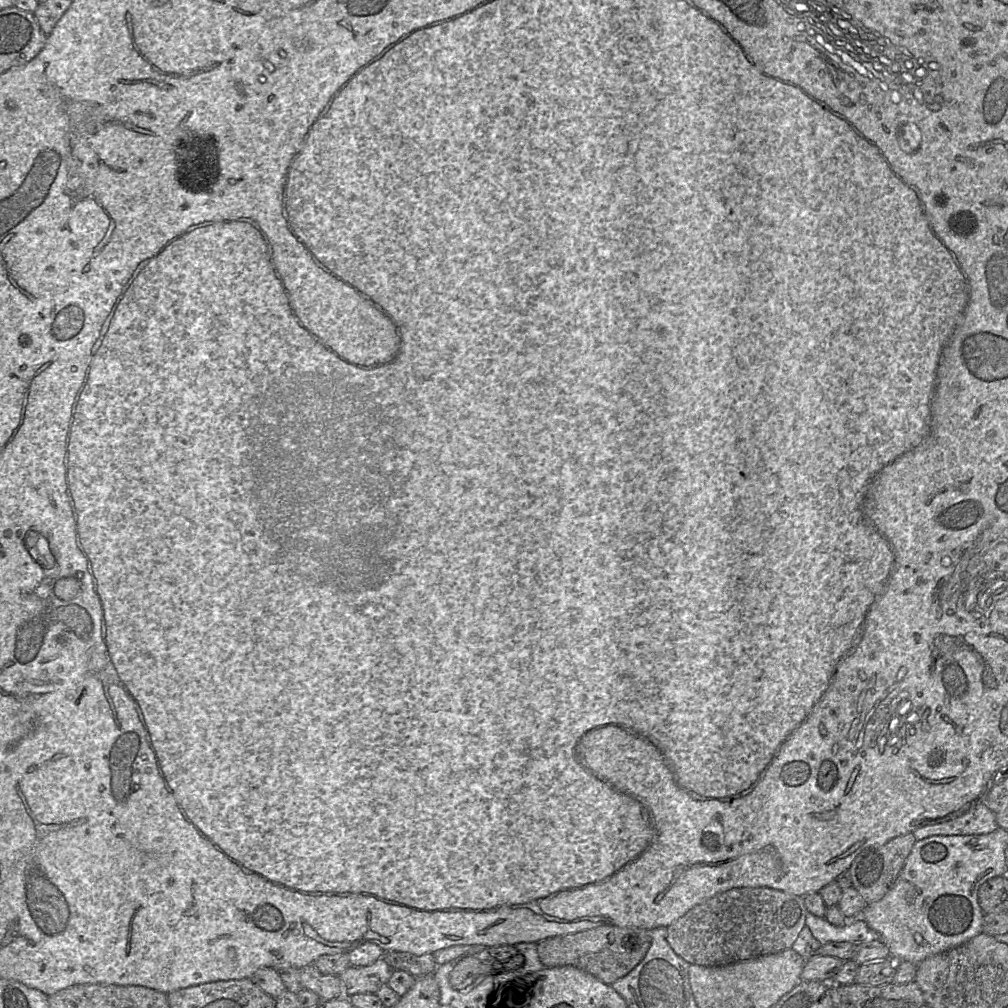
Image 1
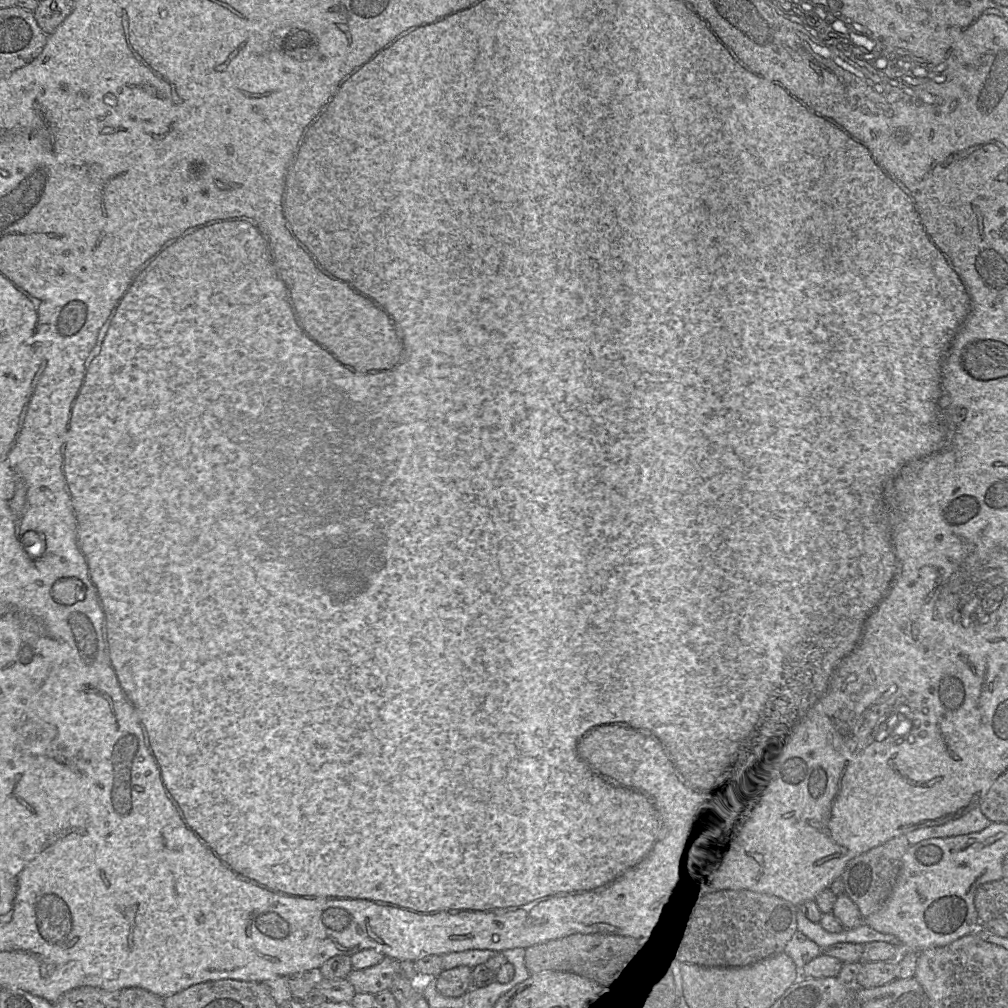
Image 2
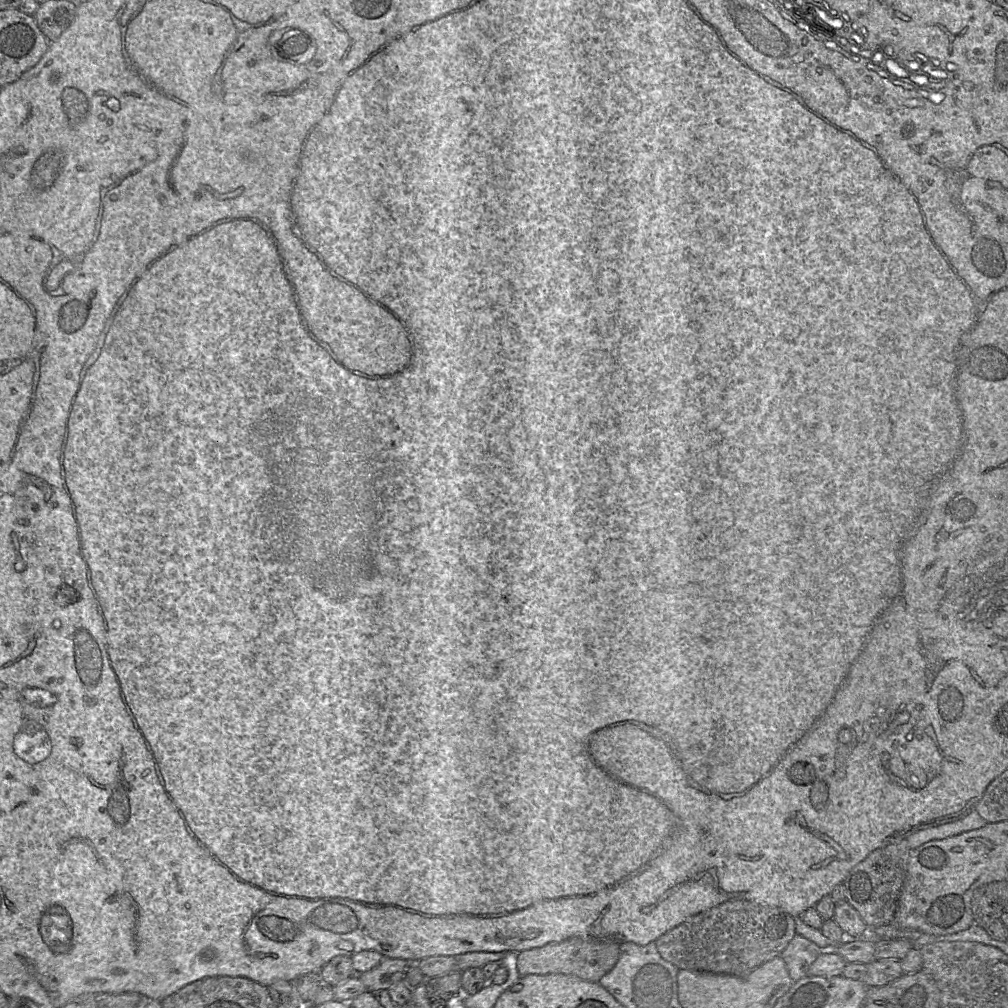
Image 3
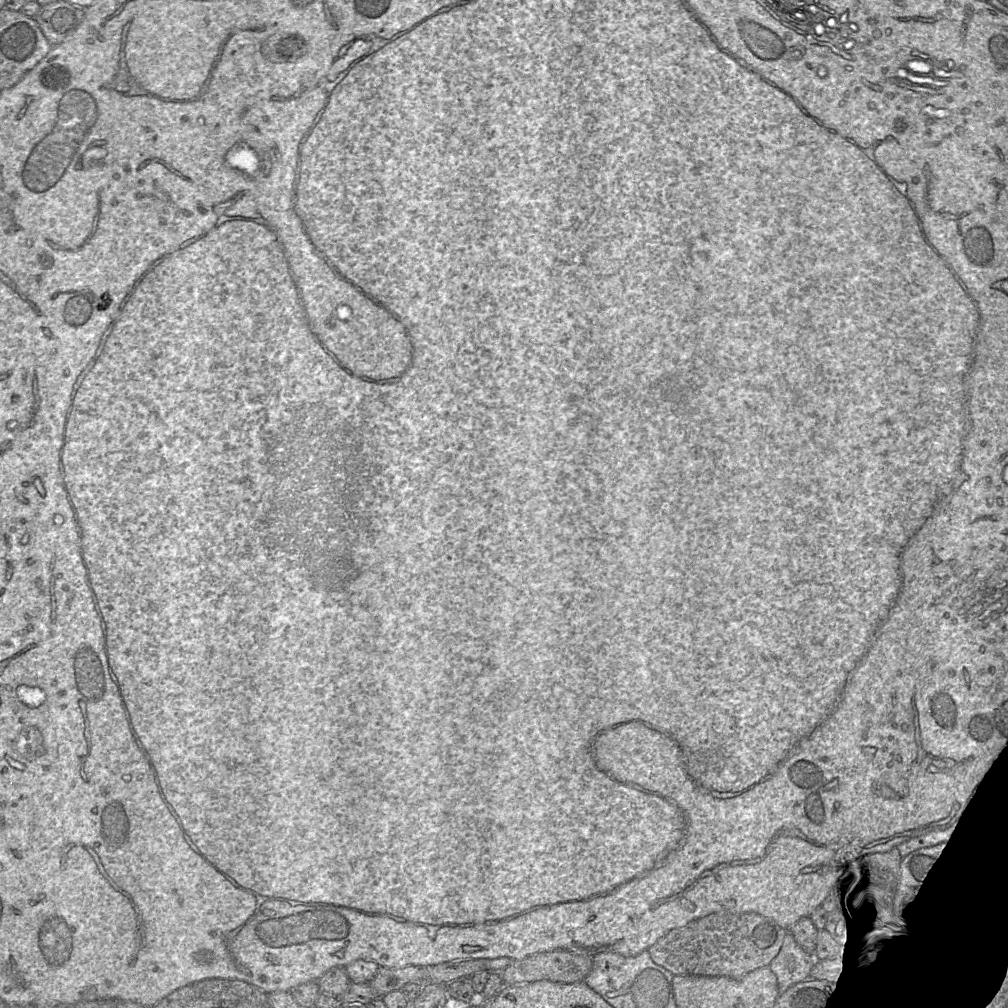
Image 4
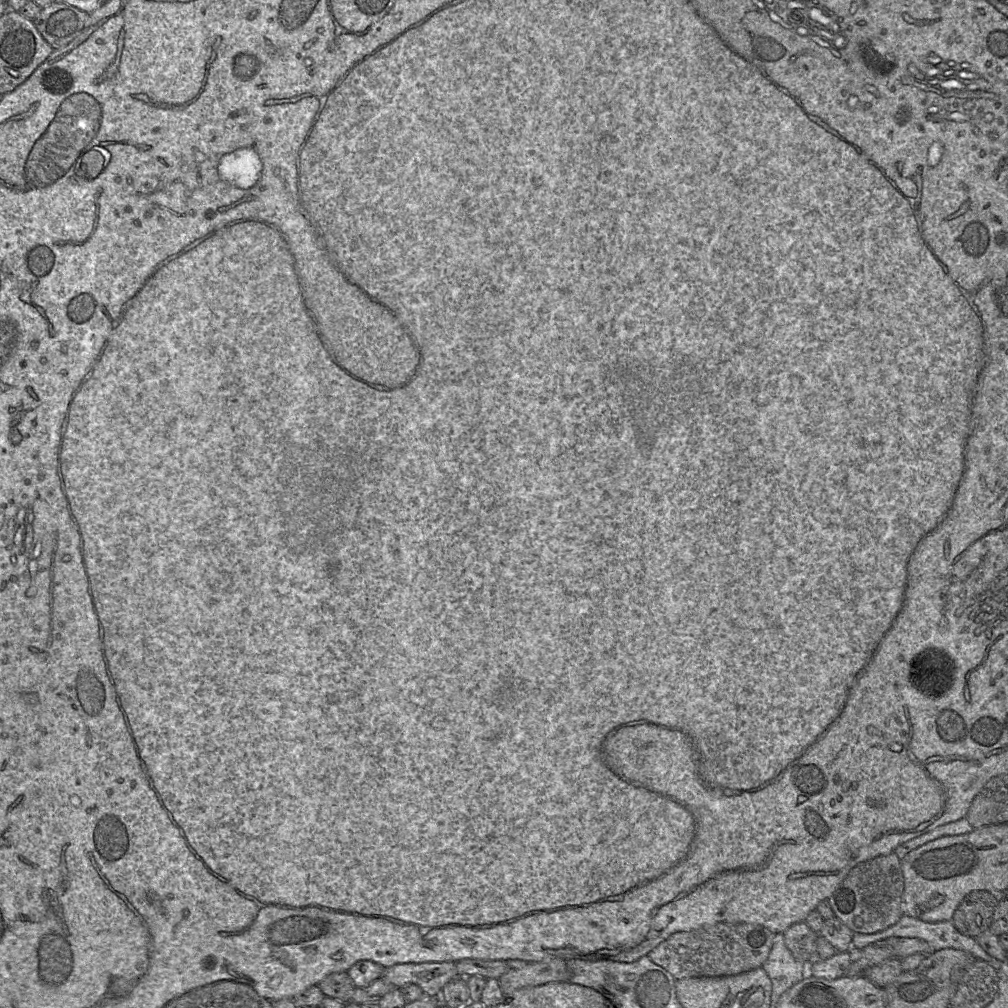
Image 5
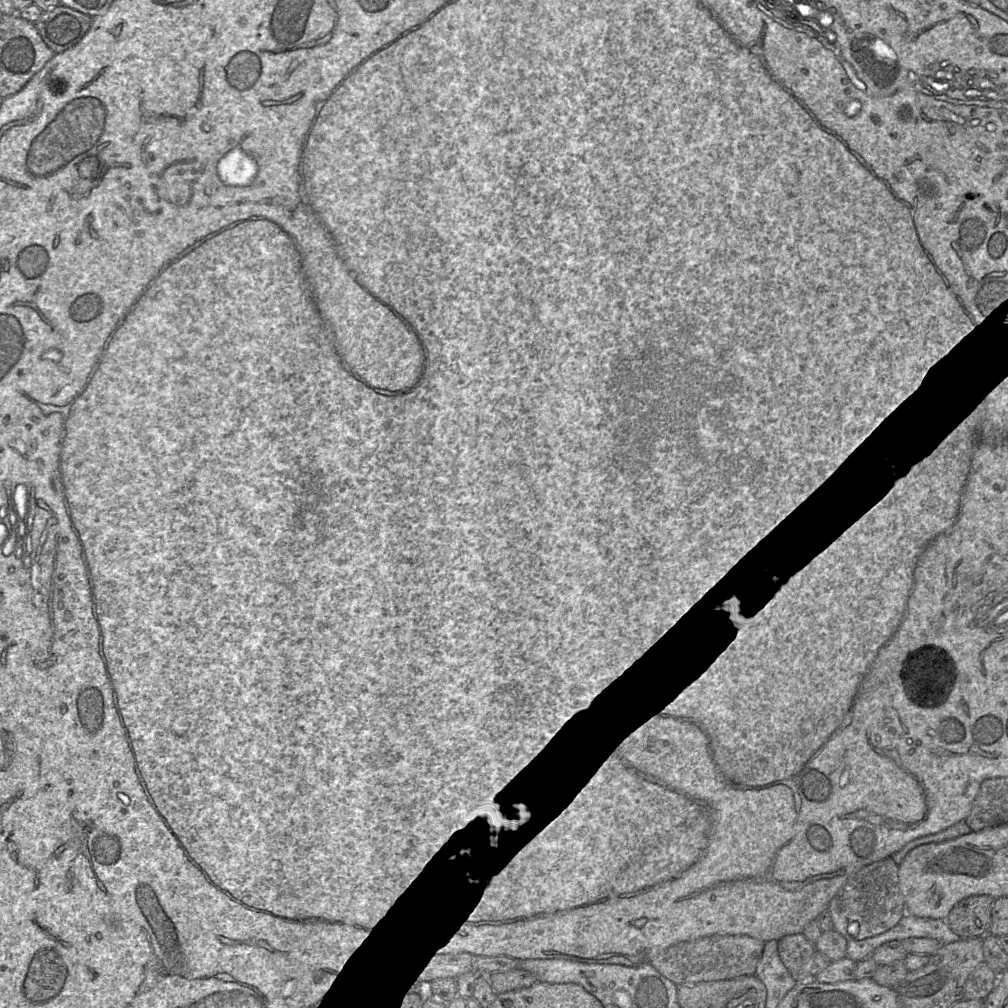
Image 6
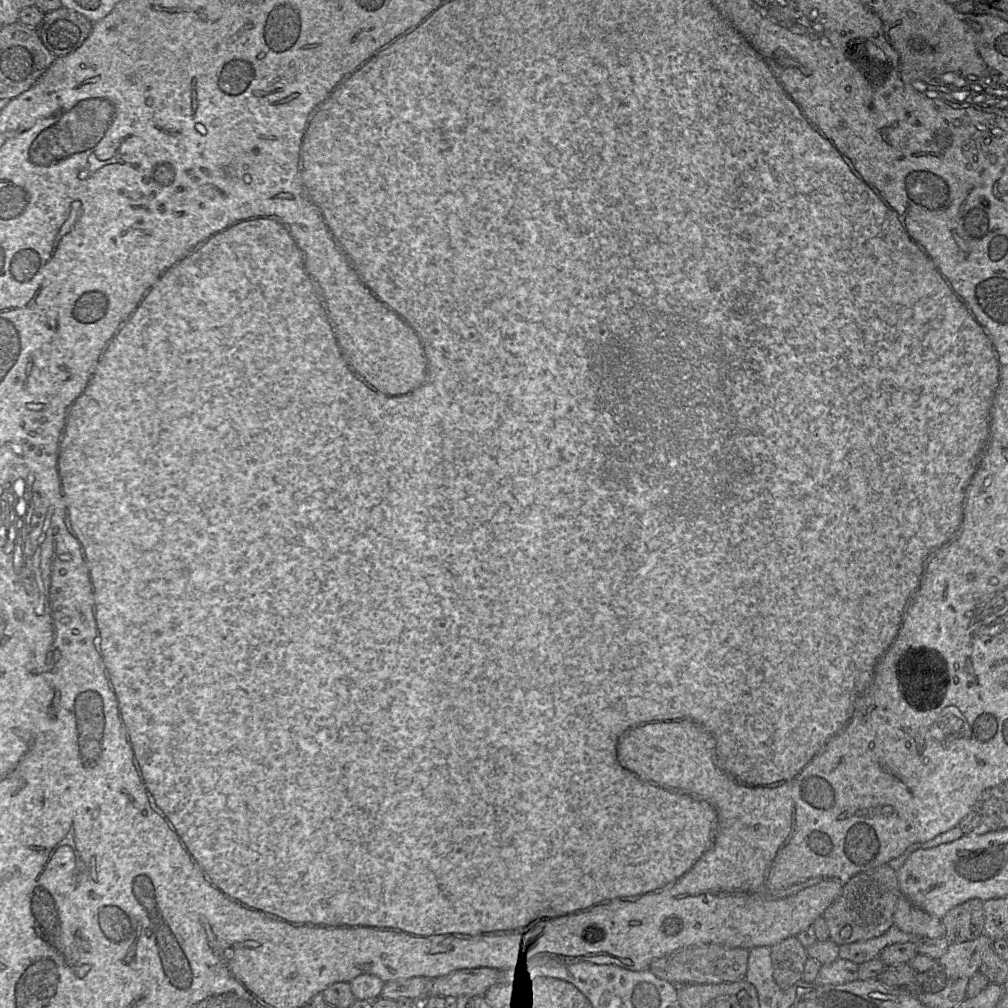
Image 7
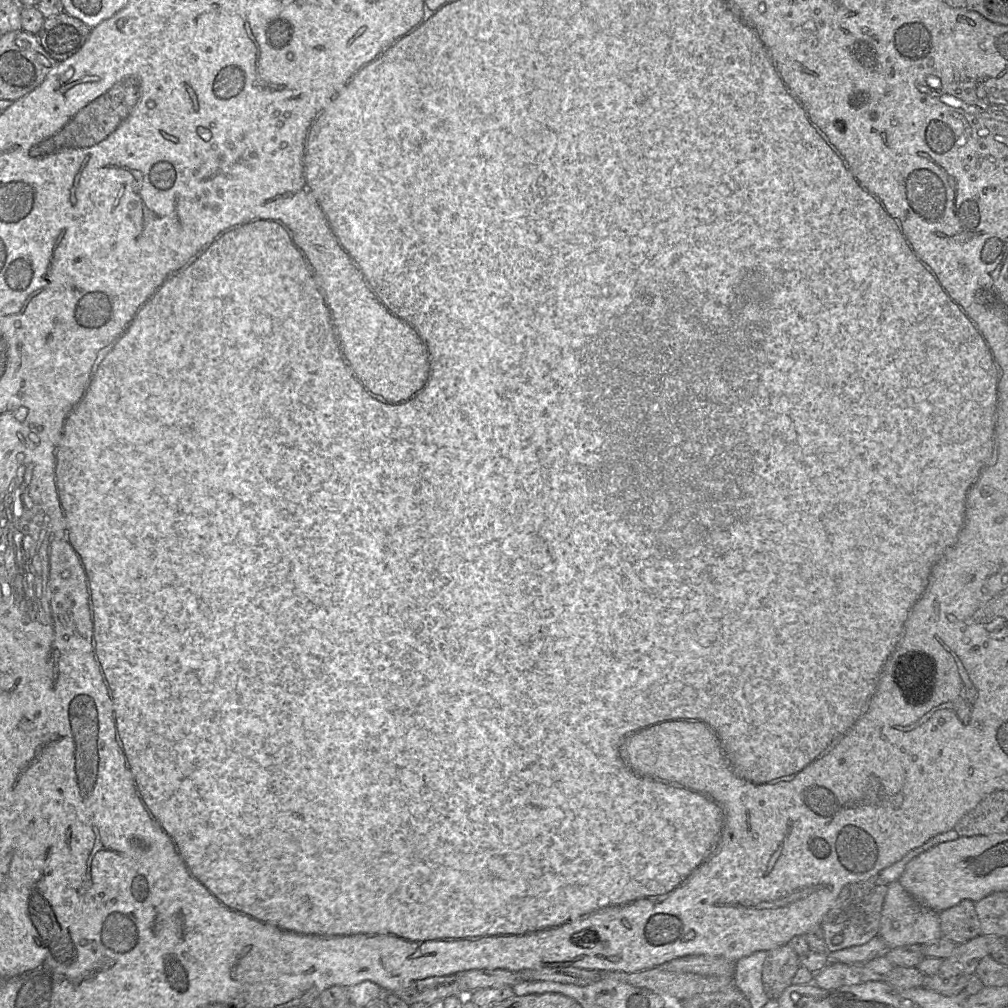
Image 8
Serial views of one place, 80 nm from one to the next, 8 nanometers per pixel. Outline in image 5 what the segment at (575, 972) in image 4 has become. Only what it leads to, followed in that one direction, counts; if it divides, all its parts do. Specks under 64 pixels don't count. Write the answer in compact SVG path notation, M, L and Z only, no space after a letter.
M551 958L541 962L528 962L521 968L508 969L497 979L501 991L506 994L549 982L569 982L569 978L566 960Z

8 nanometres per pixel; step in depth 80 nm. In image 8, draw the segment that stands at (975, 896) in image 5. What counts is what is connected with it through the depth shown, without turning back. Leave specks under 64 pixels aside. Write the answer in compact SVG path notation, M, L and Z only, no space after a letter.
M962 900L939 912L939 922L942 937L956 945L966 943L981 934L975 902L971 900Z

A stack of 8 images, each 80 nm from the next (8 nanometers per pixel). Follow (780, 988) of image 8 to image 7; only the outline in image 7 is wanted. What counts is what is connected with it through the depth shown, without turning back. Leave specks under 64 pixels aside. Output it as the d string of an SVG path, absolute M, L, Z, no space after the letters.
M796 936L789 937L771 947L773 978L783 991L802 981L807 959L806 948Z

